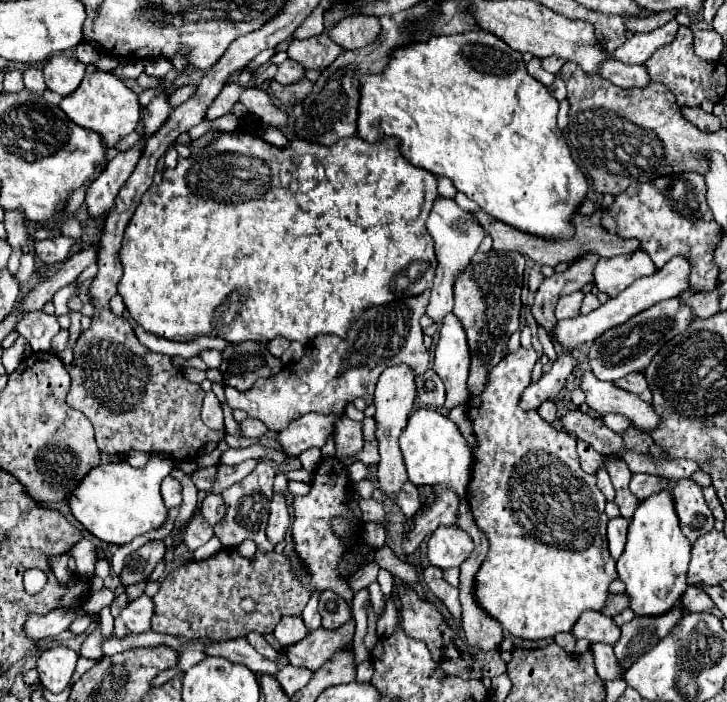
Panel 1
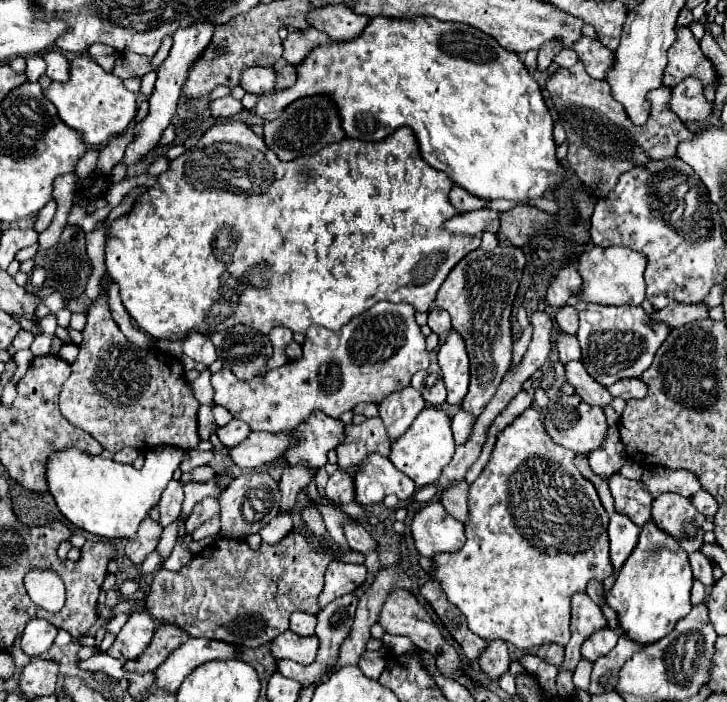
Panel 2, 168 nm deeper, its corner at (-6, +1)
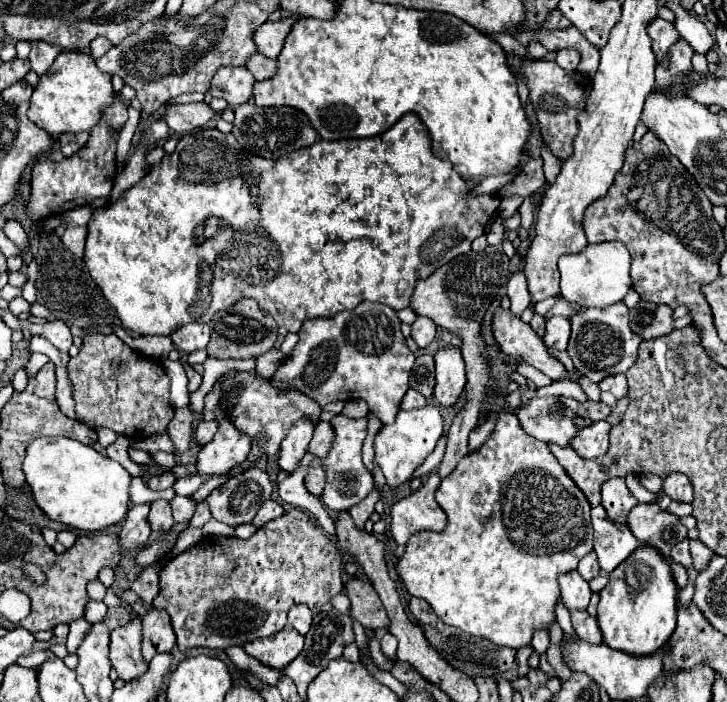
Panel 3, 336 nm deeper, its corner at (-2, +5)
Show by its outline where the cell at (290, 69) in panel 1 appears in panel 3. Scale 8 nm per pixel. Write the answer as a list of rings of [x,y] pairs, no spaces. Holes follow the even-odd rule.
[[[220,67],[212,79],[210,93],[214,97],[224,97],[230,105],[242,105],[252,97],[256,79],[248,75],[246,67]]]

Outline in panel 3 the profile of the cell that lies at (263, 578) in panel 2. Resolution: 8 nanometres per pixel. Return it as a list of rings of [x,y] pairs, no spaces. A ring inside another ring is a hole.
[[[290,509],[286,511],[282,517],[278,519],[272,519],[268,521],[264,527],[260,527],[250,539],[238,539],[238,537],[204,537],[200,543],[196,543],[194,547],[186,549],[184,553],[172,557],[160,571],[160,591],[158,595],[154,597],[152,601],[152,607],[154,609],[164,609],[170,619],[172,619],[172,627],[174,627],[174,633],[176,633],[176,643],[178,643],[178,649],[180,651],[186,651],[186,649],[192,649],[192,647],[212,647],[212,649],[228,649],[230,645],[246,645],[258,637],[270,637],[274,633],[278,633],[284,625],[286,625],[286,613],[292,605],[296,603],[304,603],[308,605],[314,613],[320,613],[320,609],[334,597],[338,595],[340,591],[344,589],[344,583],[342,583],[342,555],[336,547],[336,543],[332,539],[328,539],[320,527],[316,525],[314,519],[310,519],[310,515],[302,509]]]

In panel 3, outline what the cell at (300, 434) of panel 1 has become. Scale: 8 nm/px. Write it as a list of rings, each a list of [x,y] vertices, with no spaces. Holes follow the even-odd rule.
[[[220,419],[220,431],[216,439],[206,443],[198,453],[198,473],[202,475],[220,475],[244,463],[252,451],[252,439],[246,433],[236,431],[236,427]]]

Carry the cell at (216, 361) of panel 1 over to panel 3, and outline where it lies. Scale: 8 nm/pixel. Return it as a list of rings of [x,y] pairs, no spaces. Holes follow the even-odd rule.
[[[202,323],[184,325],[172,333],[172,341],[174,341],[174,347],[182,353],[206,349],[206,345],[210,341],[210,327],[202,325]]]

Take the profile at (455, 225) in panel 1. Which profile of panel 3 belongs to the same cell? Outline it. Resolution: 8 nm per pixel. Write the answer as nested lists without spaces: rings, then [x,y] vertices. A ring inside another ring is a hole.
[[[418,317],[412,325],[412,339],[418,343],[418,347],[426,347],[436,337],[436,323],[430,317]]]

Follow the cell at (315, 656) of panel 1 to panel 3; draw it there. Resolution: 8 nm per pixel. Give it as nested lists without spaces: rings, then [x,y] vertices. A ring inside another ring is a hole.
[[[286,625],[276,635],[246,643],[244,651],[250,657],[262,661],[264,665],[282,671],[292,659],[296,659],[296,655],[300,655],[302,647],[304,647],[304,637],[292,625]]]

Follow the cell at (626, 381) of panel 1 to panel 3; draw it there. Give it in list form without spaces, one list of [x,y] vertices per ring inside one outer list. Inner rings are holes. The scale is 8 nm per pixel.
[[[612,375],[612,377],[606,377],[598,383],[598,387],[602,391],[610,391],[616,399],[622,399],[628,395],[628,383],[626,383],[626,375]]]

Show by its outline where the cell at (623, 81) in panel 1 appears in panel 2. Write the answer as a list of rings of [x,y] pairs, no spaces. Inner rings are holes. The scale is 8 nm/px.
[[[580,37],[580,43],[576,43],[574,51],[592,79],[604,79],[608,67],[614,63],[614,53],[590,37]]]

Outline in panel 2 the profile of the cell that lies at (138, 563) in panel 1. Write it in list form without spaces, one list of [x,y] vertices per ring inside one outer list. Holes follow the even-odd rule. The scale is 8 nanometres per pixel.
[[[150,517],[144,519],[144,523],[140,523],[138,531],[134,537],[128,539],[126,543],[126,555],[128,559],[132,559],[136,565],[140,565],[148,553],[152,553],[160,541],[162,535],[162,527],[158,521],[152,521]]]

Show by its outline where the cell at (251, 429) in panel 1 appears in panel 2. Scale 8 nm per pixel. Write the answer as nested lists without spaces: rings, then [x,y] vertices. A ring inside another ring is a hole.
[[[232,419],[228,425],[224,425],[216,431],[216,435],[224,447],[234,447],[234,445],[242,443],[248,437],[248,433],[250,433],[250,427],[236,419]]]

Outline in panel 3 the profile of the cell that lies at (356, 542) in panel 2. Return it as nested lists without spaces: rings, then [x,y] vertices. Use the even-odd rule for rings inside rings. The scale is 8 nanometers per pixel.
[[[300,467],[300,471],[288,475],[288,479],[284,479],[284,481],[280,481],[280,485],[278,485],[280,499],[294,507],[308,511],[318,521],[318,525],[322,527],[322,531],[328,537],[336,537],[336,521],[330,517],[324,503],[304,487],[304,477],[308,471],[309,467]]]

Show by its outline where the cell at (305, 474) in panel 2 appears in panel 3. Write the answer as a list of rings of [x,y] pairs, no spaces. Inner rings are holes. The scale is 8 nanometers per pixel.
[[[306,419],[296,423],[296,427],[292,427],[292,431],[286,435],[282,447],[280,447],[280,469],[286,473],[294,473],[300,465],[300,459],[308,453],[308,443],[312,439],[312,431],[314,431],[314,423],[308,423]]]

